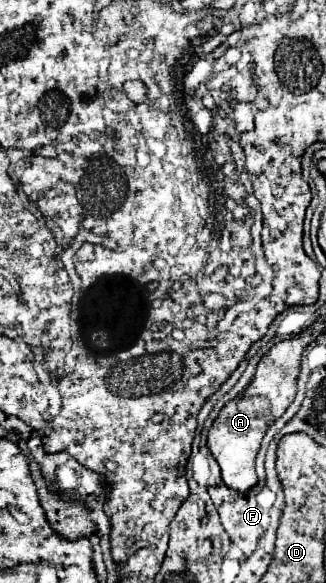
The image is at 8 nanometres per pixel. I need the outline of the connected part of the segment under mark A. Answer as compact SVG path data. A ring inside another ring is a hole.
M304 331L296 337L284 339L276 343L258 363L256 375L252 383L244 389L242 395L236 395L226 407L220 411L208 433L208 449L220 465L222 481L226 487L234 491L248 491L258 483L254 461L260 451L262 437L266 429L288 409L296 395L296 377L300 373L300 357L302 351L310 343L304 343Z

